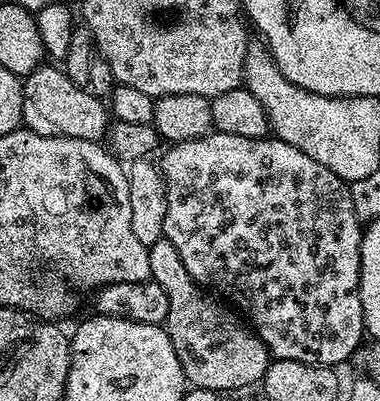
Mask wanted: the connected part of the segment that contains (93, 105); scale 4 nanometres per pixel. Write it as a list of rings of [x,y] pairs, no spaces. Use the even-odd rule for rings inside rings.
[[[40,66],[31,75],[22,79],[22,92],[24,93],[22,121],[25,130],[44,137],[63,135],[93,143],[105,140],[112,122],[107,104],[97,99],[86,87],[77,87],[67,77],[61,66],[50,66],[54,67]]]

